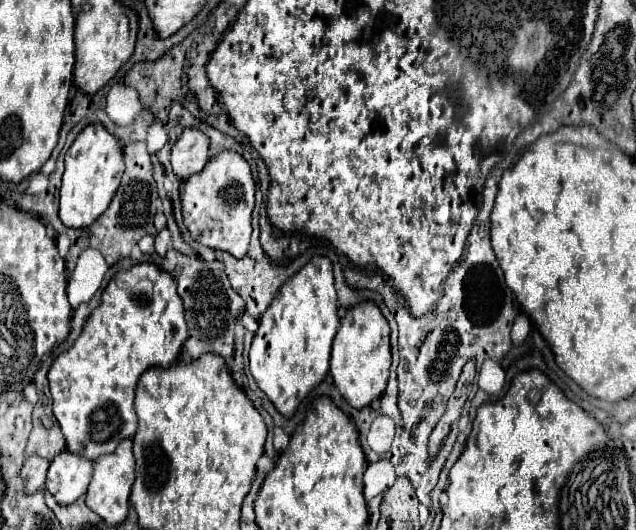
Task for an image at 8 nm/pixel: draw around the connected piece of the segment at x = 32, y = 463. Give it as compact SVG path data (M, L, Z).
M26 457L24 467L22 467L22 479L24 479L24 489L26 493L34 493L36 489L44 487L46 473L48 473L48 461L42 457Z

